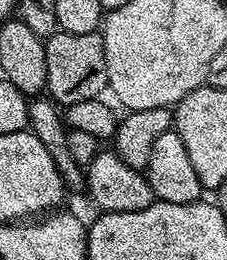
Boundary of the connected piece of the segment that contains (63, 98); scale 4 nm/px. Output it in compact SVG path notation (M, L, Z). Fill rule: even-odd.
M55 31L45 38L45 43L48 63L46 89L59 106L69 107L76 103L84 103L84 99L101 98L102 92L107 92L110 80L101 32L72 35Z

